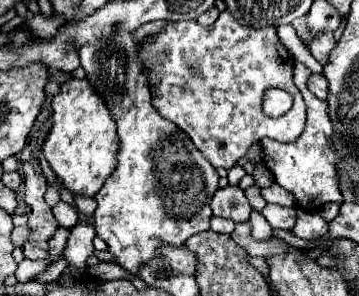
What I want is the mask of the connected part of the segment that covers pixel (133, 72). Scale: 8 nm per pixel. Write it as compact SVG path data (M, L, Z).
M116 29L114 35L106 35L106 39L100 39L98 43L86 43L80 47L80 65L86 71L86 79L110 107L120 139L116 169L94 197L98 201L98 209L94 213L94 227L96 235L108 243L110 253L116 257L116 263L122 265L132 275L144 261L158 255L160 243L142 243L142 241L158 239L162 243L182 245L188 237L210 229L212 217L210 199L212 193L218 189L220 179L212 163L206 161L206 157L194 147L188 135L180 131L180 127L176 127L172 121L162 119L162 115L154 111L150 85L142 69L142 61L138 59L138 51L144 41L146 39L142 41L136 39L132 31Z

